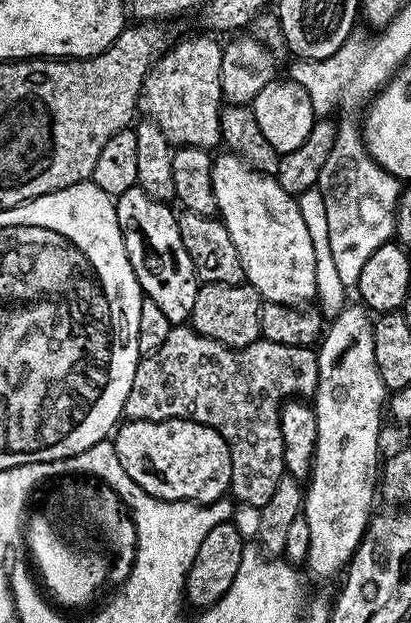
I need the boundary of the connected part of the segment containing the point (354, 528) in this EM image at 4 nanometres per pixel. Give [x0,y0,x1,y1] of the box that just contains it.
[304,304,388,578]

